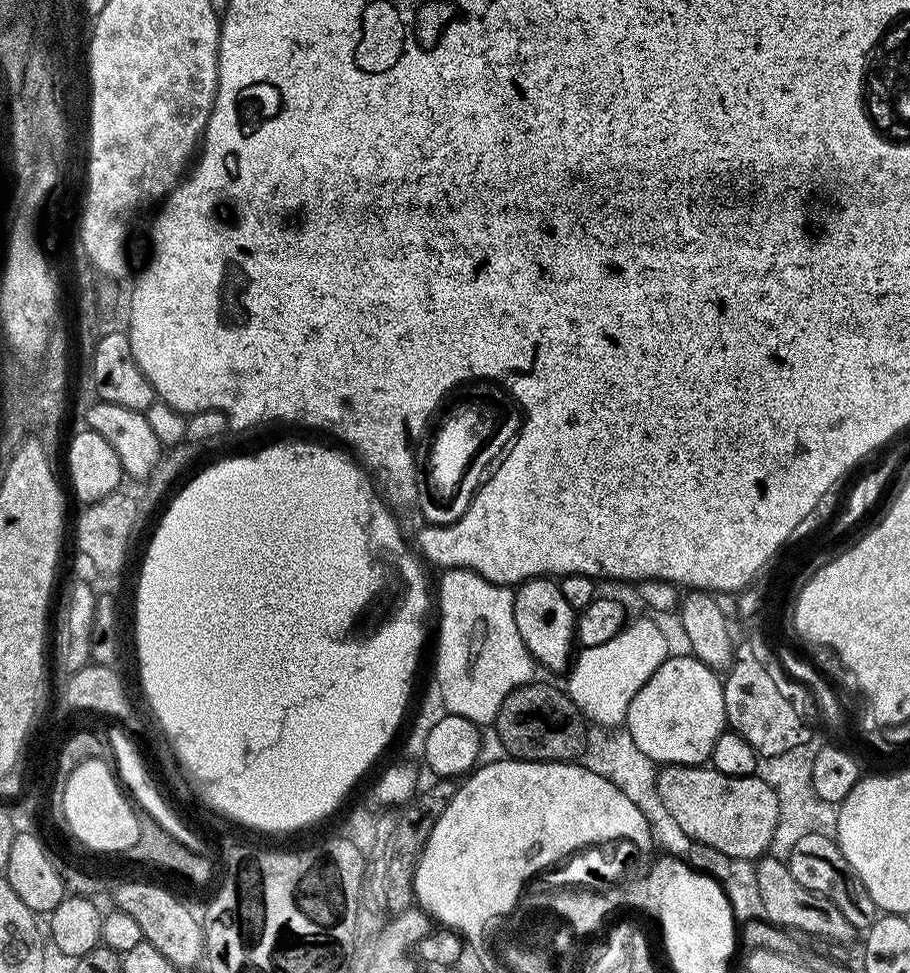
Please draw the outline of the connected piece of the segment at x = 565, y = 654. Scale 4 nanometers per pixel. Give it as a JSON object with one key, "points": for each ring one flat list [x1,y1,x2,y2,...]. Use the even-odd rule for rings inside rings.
{"points":[[533,578,519,585,515,594,514,618,518,622,518,634,522,634,522,642,526,642,533,660,541,669,549,668,552,672,563,673,574,656,577,613,570,602,562,598,559,583,552,578]]}

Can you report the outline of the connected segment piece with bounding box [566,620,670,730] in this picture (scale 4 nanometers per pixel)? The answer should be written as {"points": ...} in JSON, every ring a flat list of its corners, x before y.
{"points":[[636,620,633,624,632,621,625,623,618,635,610,638,610,642,602,642,602,646,579,649,578,655,571,661,570,671,567,673,567,676,569,675,568,684,566,683,568,697,580,707,581,712,593,725,603,726,608,730,615,729,627,721,628,707,634,694,638,694,638,690,642,690,642,686,646,686,646,682,654,674,654,670,658,670,658,666,662,666,662,662,668,659,669,655,668,640,664,637,663,630,654,621]]}

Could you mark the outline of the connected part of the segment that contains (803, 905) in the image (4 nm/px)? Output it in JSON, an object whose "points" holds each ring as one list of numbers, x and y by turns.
{"points":[[771,854,761,856,755,861,754,871,758,878,758,890,762,893,764,916,769,924,783,929,794,927,806,930,821,941,833,940,836,944,848,944,858,936,858,929,846,922,846,914,842,914,842,910,838,910,834,902,816,896,806,890,806,886,798,886,798,882,794,882,794,874,790,874,787,863,781,857]]}

